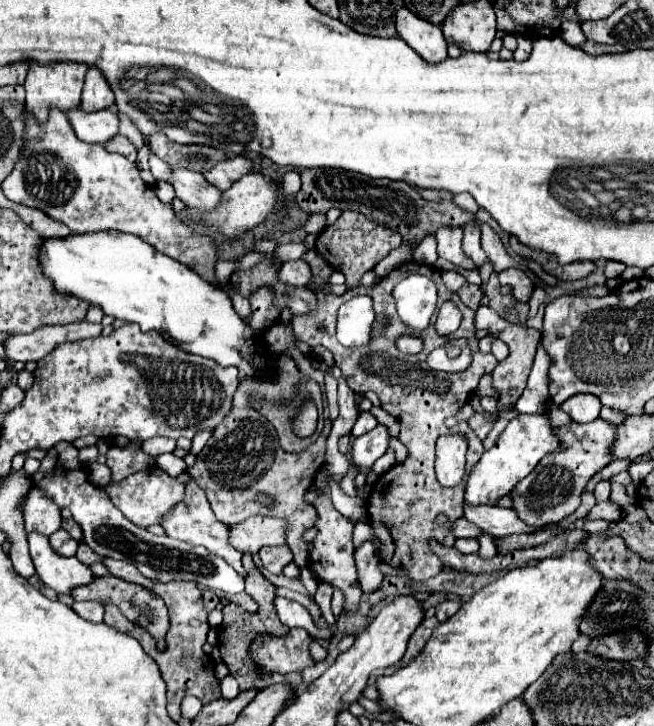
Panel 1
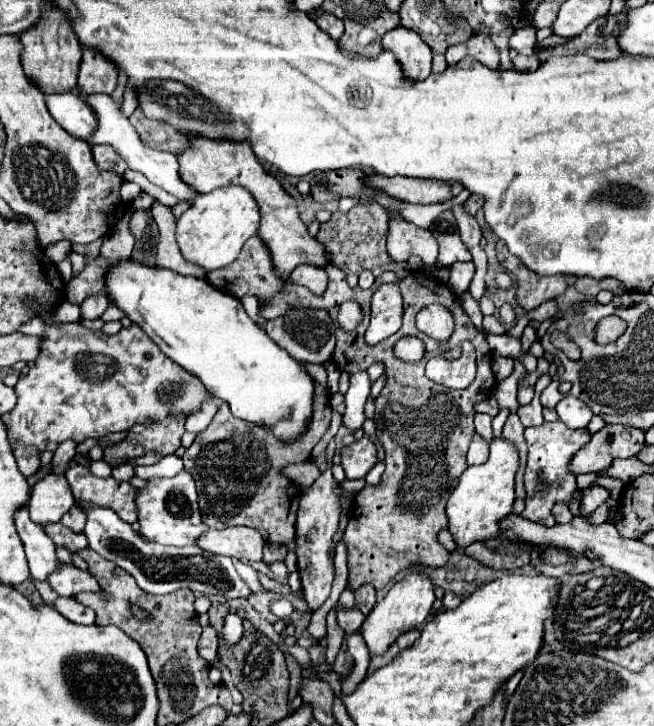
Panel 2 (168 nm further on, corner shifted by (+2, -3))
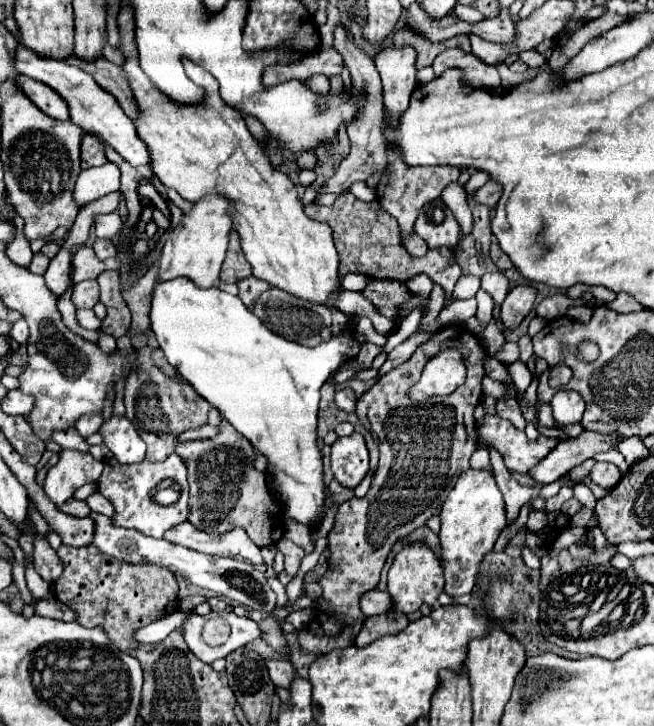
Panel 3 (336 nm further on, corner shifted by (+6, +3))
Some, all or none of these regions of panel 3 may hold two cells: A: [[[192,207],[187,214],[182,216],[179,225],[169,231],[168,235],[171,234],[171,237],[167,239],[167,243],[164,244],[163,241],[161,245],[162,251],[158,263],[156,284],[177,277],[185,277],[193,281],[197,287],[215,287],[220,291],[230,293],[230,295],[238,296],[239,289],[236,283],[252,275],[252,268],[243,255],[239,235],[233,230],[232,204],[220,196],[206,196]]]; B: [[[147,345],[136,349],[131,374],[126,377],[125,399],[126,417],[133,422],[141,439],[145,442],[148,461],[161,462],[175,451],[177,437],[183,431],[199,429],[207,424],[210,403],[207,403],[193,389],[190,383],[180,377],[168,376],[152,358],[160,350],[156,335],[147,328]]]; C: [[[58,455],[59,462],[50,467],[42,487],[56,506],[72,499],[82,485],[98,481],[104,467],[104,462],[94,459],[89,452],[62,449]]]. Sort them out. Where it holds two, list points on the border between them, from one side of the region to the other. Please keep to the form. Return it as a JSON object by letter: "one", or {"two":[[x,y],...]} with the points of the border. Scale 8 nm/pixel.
{"A":{"two":[[232,229],[228,234],[228,242],[219,277],[225,282],[233,282],[235,284]]},"B":"one","C":"one"}

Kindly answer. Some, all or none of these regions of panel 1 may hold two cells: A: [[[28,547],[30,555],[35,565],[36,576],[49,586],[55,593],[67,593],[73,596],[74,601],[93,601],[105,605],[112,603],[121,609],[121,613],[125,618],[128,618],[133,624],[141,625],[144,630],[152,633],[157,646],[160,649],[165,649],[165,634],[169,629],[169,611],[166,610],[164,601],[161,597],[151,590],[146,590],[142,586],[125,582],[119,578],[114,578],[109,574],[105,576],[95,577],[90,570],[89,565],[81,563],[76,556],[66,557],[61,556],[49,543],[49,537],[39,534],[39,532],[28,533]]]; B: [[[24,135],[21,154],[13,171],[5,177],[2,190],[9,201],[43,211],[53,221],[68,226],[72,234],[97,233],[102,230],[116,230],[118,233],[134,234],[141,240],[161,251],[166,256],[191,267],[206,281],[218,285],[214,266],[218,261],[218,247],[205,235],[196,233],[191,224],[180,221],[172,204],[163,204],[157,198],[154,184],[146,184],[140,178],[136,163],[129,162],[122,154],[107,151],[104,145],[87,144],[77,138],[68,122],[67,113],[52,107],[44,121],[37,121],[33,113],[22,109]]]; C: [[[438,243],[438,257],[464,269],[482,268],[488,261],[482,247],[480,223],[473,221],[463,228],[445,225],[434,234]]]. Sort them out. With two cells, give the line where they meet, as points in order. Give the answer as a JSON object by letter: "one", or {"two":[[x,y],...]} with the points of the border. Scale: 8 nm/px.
{"A":{"two":[[95,578],[88,584],[75,586],[70,593]]},"B":"one","C":{"two":[[463,228],[461,246],[476,267]]}}

